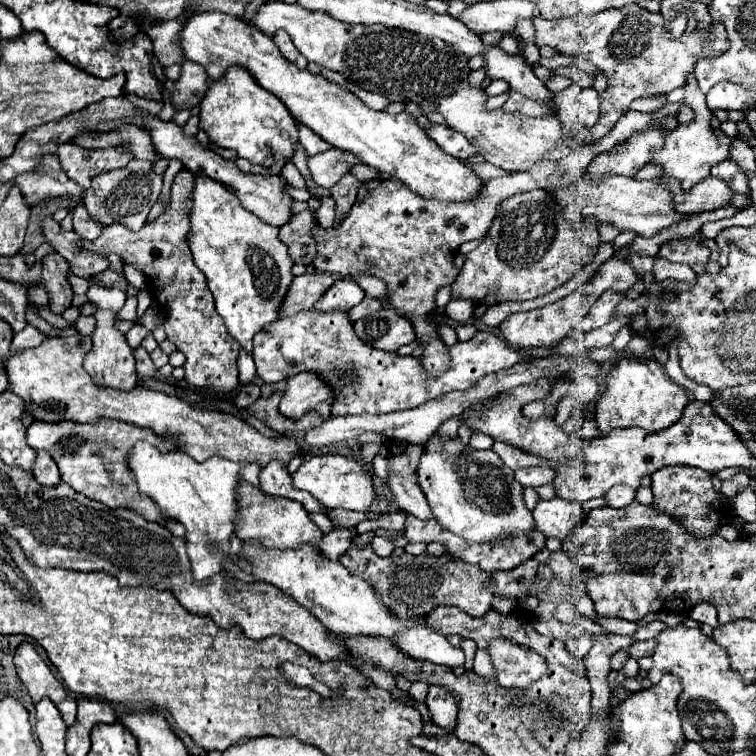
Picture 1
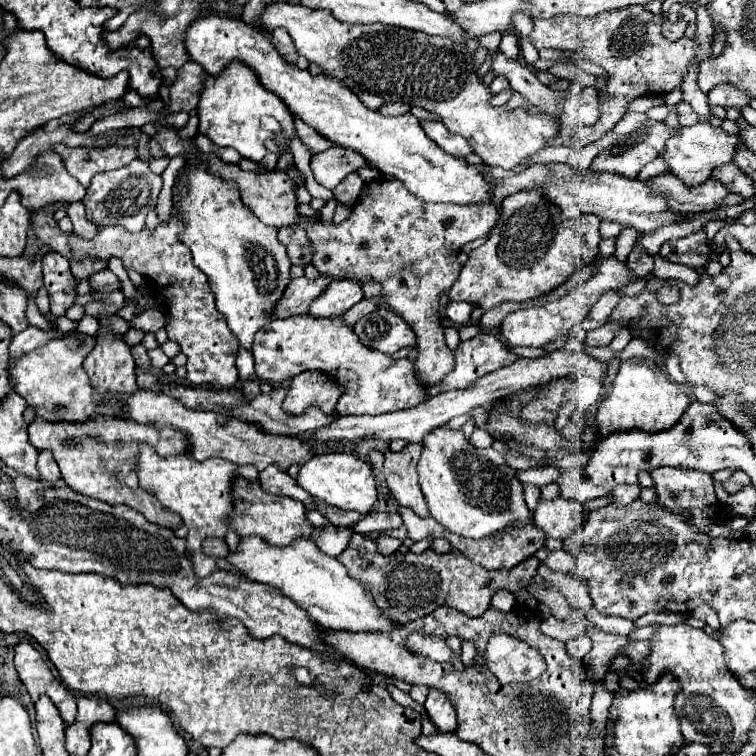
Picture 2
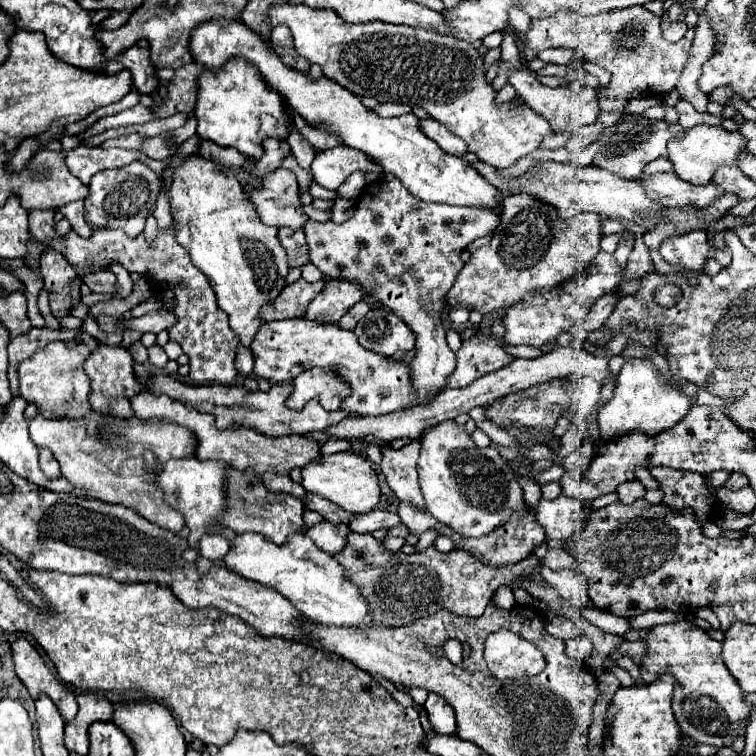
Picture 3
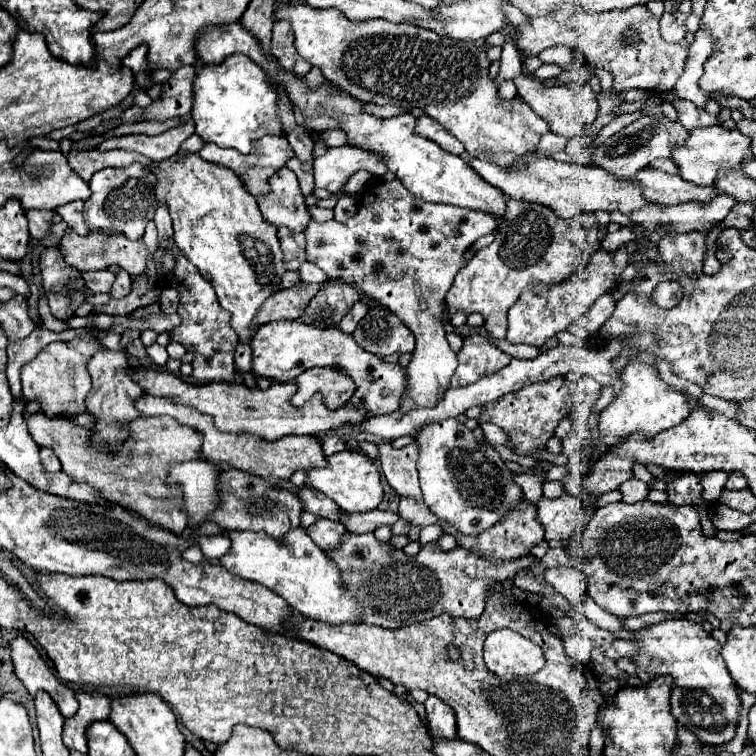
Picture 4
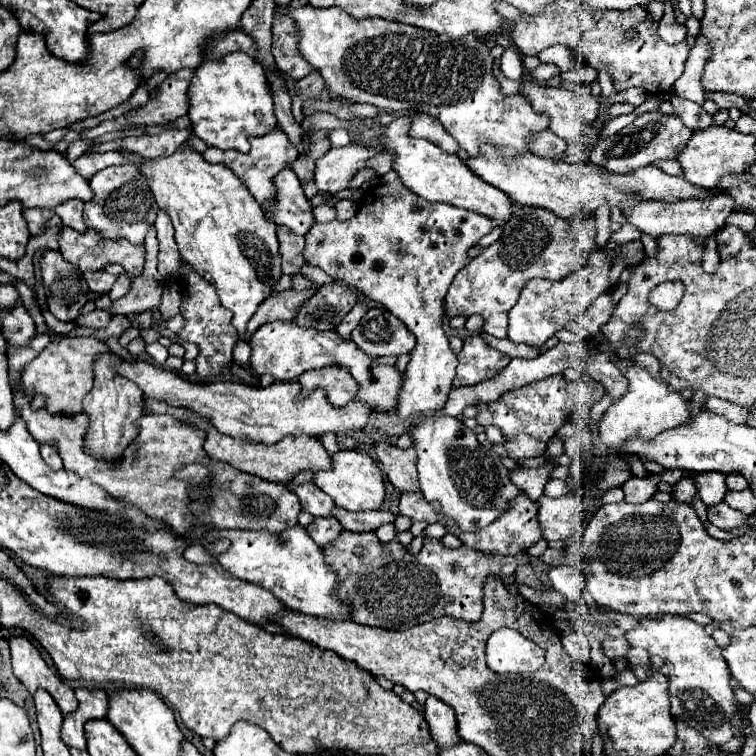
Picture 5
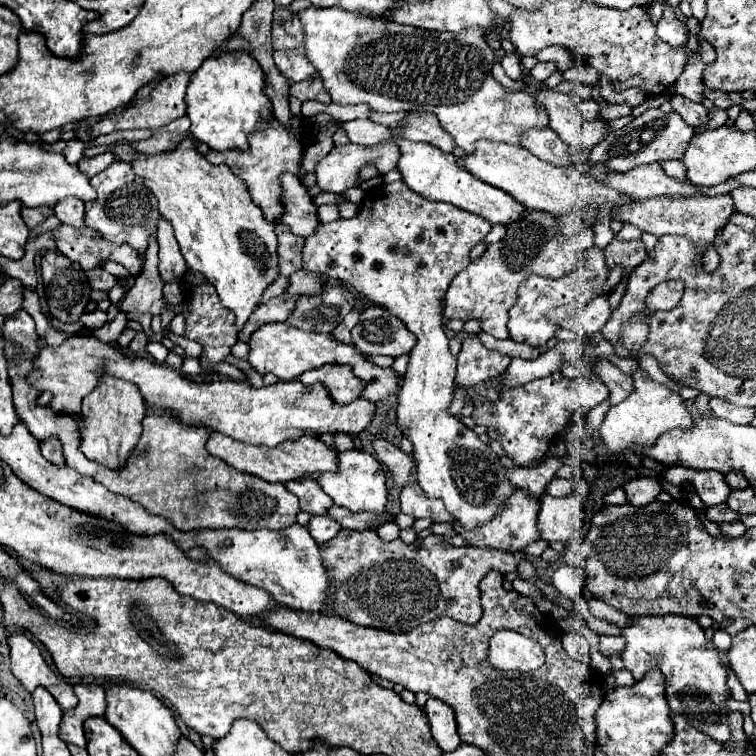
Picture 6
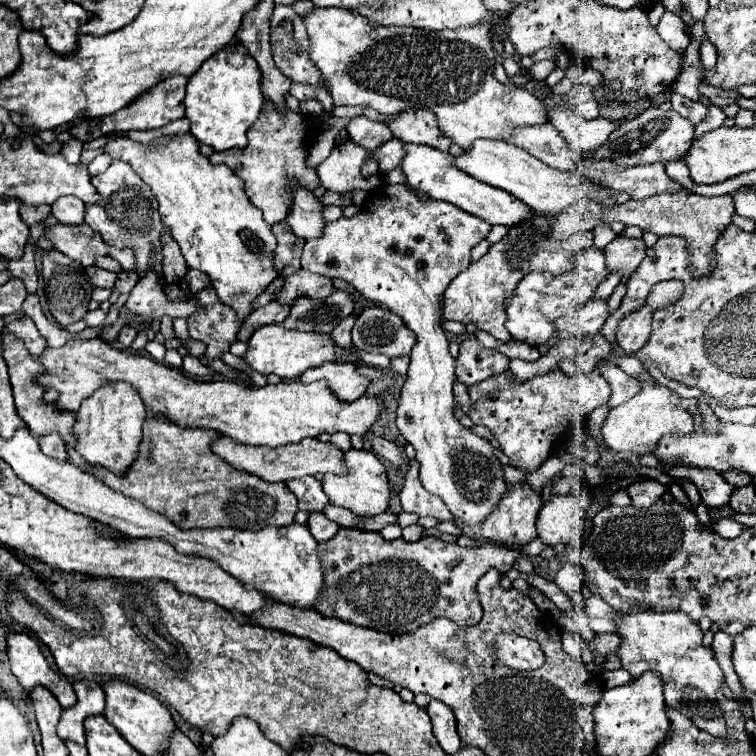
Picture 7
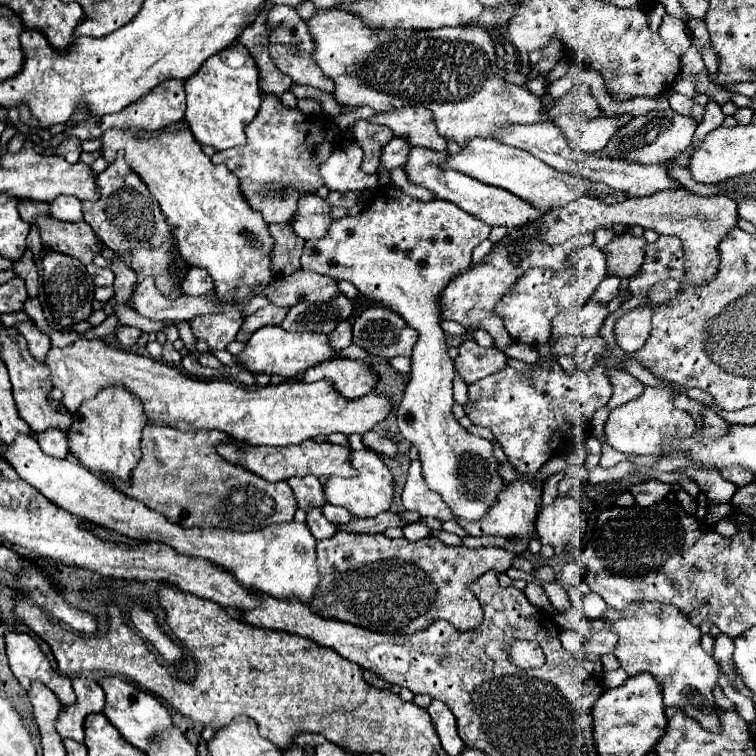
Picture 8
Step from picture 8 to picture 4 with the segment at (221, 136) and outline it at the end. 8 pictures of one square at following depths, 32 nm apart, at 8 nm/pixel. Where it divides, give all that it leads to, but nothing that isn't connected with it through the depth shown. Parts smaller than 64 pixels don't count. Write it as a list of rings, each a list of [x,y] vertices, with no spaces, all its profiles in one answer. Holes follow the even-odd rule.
[[[232,54],[220,64],[204,64],[194,78],[192,120],[196,134],[220,148],[236,148],[242,154],[252,152],[252,140],[266,134],[280,134],[276,114],[276,92],[264,70],[244,54]]]

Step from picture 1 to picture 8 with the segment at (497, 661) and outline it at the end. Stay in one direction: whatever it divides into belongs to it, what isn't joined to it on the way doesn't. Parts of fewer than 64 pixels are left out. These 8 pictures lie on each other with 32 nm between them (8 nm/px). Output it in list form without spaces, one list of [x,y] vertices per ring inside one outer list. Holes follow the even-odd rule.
[[[528,640],[514,642],[510,646],[510,658],[520,668],[540,668],[546,660],[540,646],[536,646],[536,642],[528,642]]]

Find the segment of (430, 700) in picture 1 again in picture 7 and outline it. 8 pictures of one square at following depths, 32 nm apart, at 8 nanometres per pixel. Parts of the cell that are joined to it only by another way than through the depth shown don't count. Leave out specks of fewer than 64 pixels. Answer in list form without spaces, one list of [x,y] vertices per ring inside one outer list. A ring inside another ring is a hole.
[[[432,700],[426,710],[432,718],[434,734],[440,742],[440,746],[444,748],[444,752],[446,754],[456,754],[460,750],[462,742],[460,742],[460,736],[456,732],[456,718],[454,718],[452,710],[446,704],[442,704],[440,700]]]

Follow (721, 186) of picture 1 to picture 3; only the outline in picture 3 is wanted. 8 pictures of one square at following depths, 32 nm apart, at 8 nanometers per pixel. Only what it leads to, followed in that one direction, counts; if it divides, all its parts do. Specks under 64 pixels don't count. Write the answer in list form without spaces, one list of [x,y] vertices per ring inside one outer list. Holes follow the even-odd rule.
[[[640,174],[638,180],[642,182],[648,198],[662,202],[664,206],[710,206],[718,196],[724,194],[712,182],[708,186],[692,186],[676,174]]]

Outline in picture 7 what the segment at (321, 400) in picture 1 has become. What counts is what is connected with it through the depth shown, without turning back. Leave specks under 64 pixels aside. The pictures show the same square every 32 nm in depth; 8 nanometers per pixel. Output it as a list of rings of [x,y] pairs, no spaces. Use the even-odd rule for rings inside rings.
[[[324,362],[322,366],[306,370],[300,376],[300,380],[306,384],[316,380],[326,380],[334,390],[334,394],[344,402],[352,402],[364,396],[370,386],[370,378],[358,372],[356,362]]]

